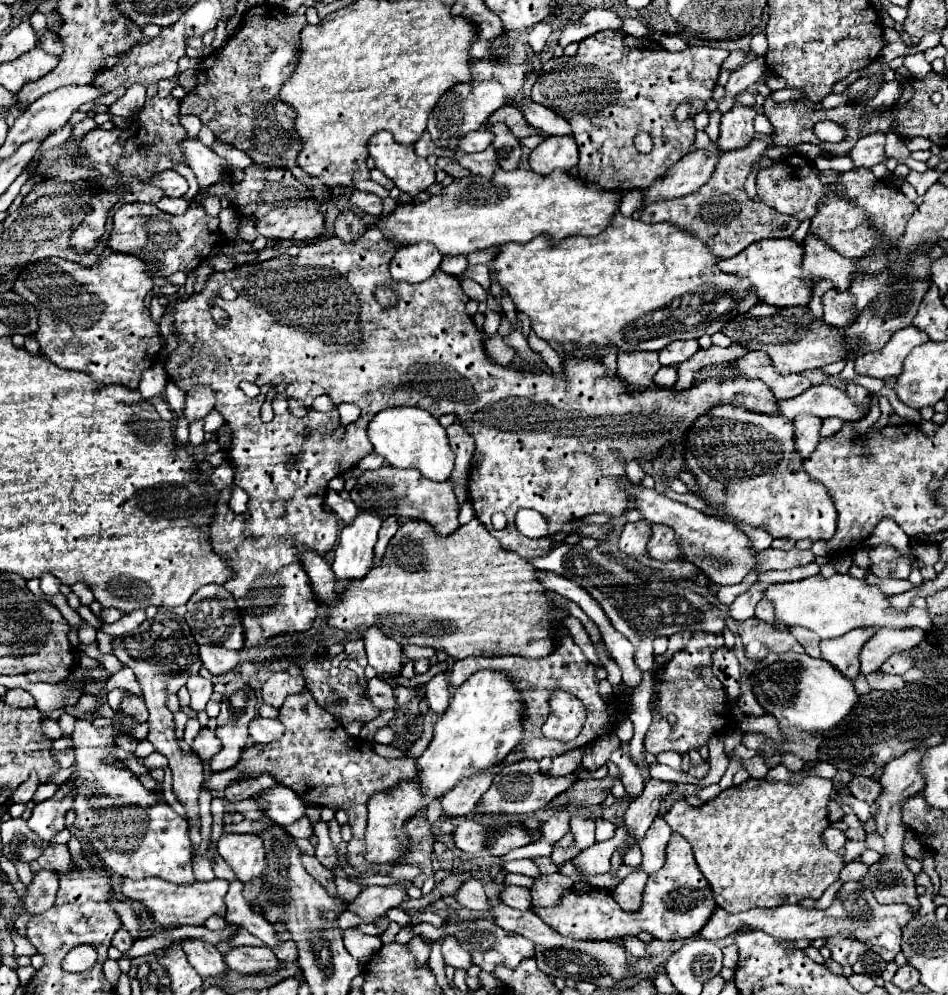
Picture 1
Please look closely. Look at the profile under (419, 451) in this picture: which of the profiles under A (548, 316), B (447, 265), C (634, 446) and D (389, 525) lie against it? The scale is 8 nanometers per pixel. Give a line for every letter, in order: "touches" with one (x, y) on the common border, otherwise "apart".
A: apart
B: apart
C: touches (393, 407)
D: apart

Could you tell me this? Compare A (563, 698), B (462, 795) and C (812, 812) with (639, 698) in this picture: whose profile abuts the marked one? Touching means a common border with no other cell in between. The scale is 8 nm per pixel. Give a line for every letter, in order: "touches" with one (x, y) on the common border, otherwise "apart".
A: apart
B: apart
C: apart

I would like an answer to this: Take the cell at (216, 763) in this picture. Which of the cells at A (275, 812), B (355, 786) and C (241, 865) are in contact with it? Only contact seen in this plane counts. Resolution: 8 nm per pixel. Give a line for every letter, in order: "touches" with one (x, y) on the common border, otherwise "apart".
A: apart
B: touches (236, 763)
C: apart

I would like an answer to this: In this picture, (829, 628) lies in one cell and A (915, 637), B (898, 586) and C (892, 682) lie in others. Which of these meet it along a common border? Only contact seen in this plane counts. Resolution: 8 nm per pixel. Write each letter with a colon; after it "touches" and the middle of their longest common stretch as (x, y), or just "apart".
A: touches (903, 628)
B: touches (878, 586)
C: apart

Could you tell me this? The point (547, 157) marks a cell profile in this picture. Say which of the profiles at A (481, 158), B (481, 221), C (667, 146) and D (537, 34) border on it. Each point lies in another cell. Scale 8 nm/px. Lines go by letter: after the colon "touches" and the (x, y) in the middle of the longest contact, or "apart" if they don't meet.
A: apart
B: touches (549, 172)
C: touches (577, 148)
D: apart

